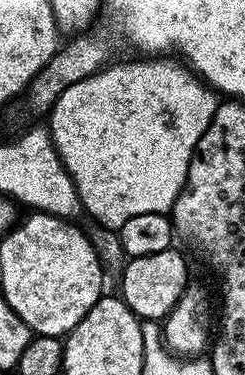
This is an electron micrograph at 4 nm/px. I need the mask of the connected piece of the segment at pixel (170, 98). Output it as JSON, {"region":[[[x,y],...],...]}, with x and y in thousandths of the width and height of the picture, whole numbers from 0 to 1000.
{"region":[[[710,160],[469,163],[343,213],[310,213],[310,224],[278,224],[278,235],[261,235],[261,245],[245,245],[245,256],[196,296],[204,371],[220,379],[237,421],[261,437],[278,469],[294,469],[294,491],[310,491],[310,512],[322,533],[335,536],[339,563],[355,573],[367,568],[404,592],[396,595],[404,605],[478,619],[506,597],[506,587],[539,587],[539,576],[576,576],[604,565],[690,573],[759,488],[776,429],[800,405],[800,384],[816,384],[816,363],[833,363],[849,331],[865,331],[865,309],[882,309],[882,288],[898,269],[894,253],[861,240],[837,219],[796,205],[755,173],[731,171],[722,163],[710,163],[714,168],[678,163]]]}

